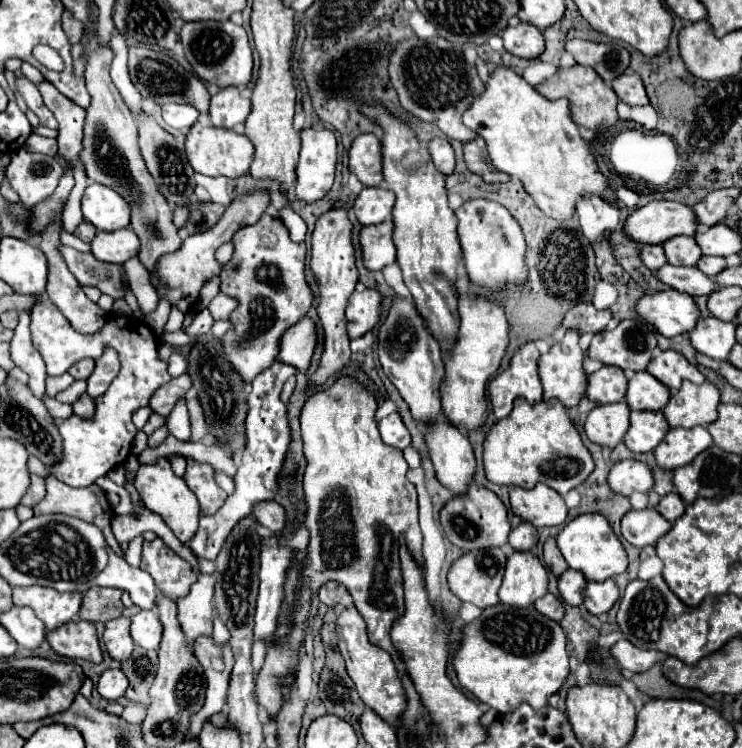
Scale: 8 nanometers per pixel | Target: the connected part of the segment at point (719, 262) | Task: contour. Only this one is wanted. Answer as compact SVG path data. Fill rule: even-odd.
M702 256L696 264L708 278L714 278L720 270L726 268L726 260L720 256Z

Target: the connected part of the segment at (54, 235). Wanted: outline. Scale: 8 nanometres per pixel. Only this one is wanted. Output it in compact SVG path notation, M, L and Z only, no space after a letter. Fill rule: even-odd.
M52 224L52 228L48 228L48 232L44 232L42 242L40 242L40 250L46 254L48 258L48 286L46 286L46 296L58 306L58 310L70 320L70 324L84 334L92 334L98 332L104 326L104 310L100 310L98 304L94 304L92 300L86 298L86 294L82 292L82 286L78 284L78 280L72 276L72 272L68 270L68 266L64 264L64 260L60 260L60 252L56 252L56 244L60 244L58 238L60 232L60 224Z

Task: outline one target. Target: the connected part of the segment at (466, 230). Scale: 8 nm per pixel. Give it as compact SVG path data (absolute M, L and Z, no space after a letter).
M468 200L456 210L458 218L458 238L464 252L464 264L468 276L474 284L498 292L502 284L522 284L526 280L526 264L524 264L524 234L520 224L512 218L512 214L498 202L490 200Z

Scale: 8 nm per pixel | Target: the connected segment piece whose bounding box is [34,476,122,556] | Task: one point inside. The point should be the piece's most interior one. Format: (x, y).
(83, 502)

